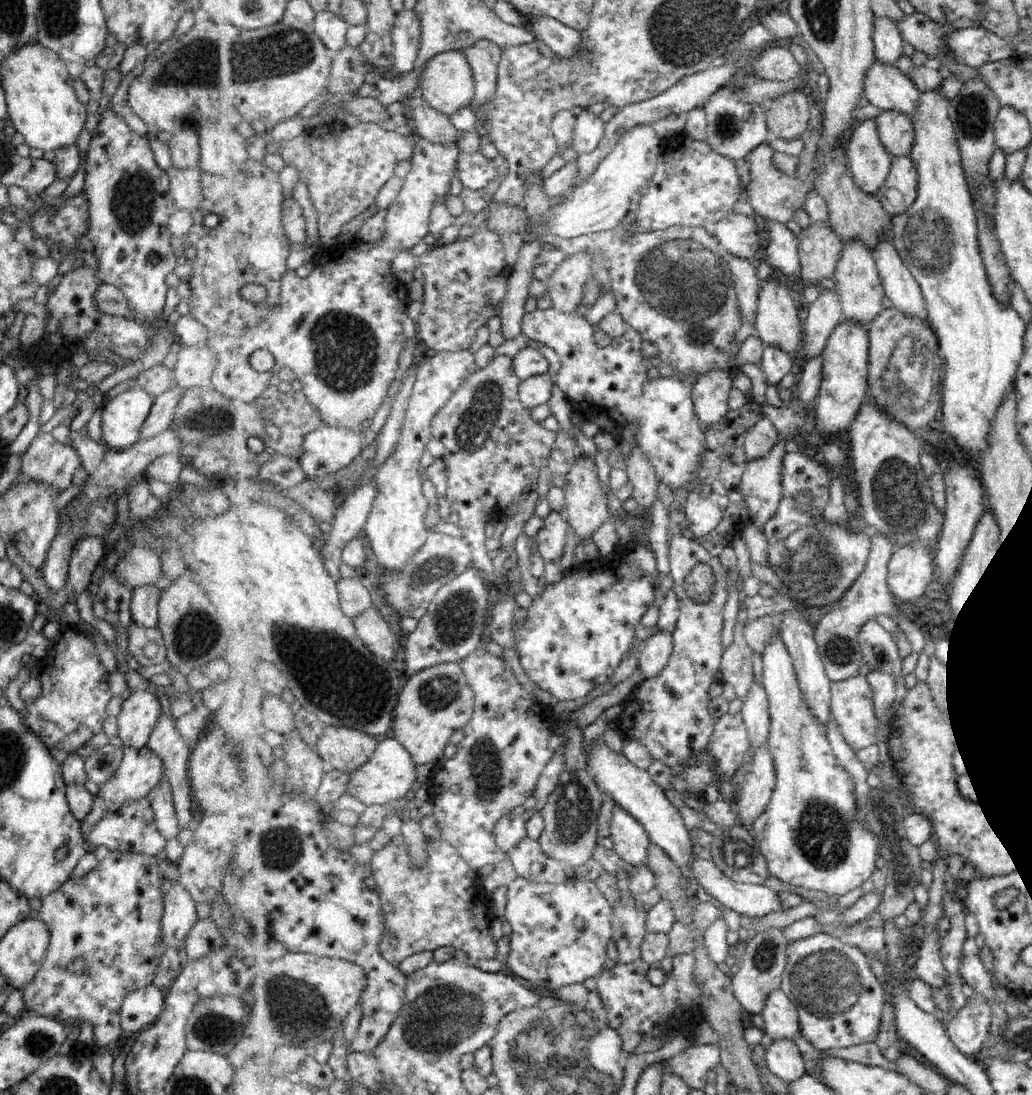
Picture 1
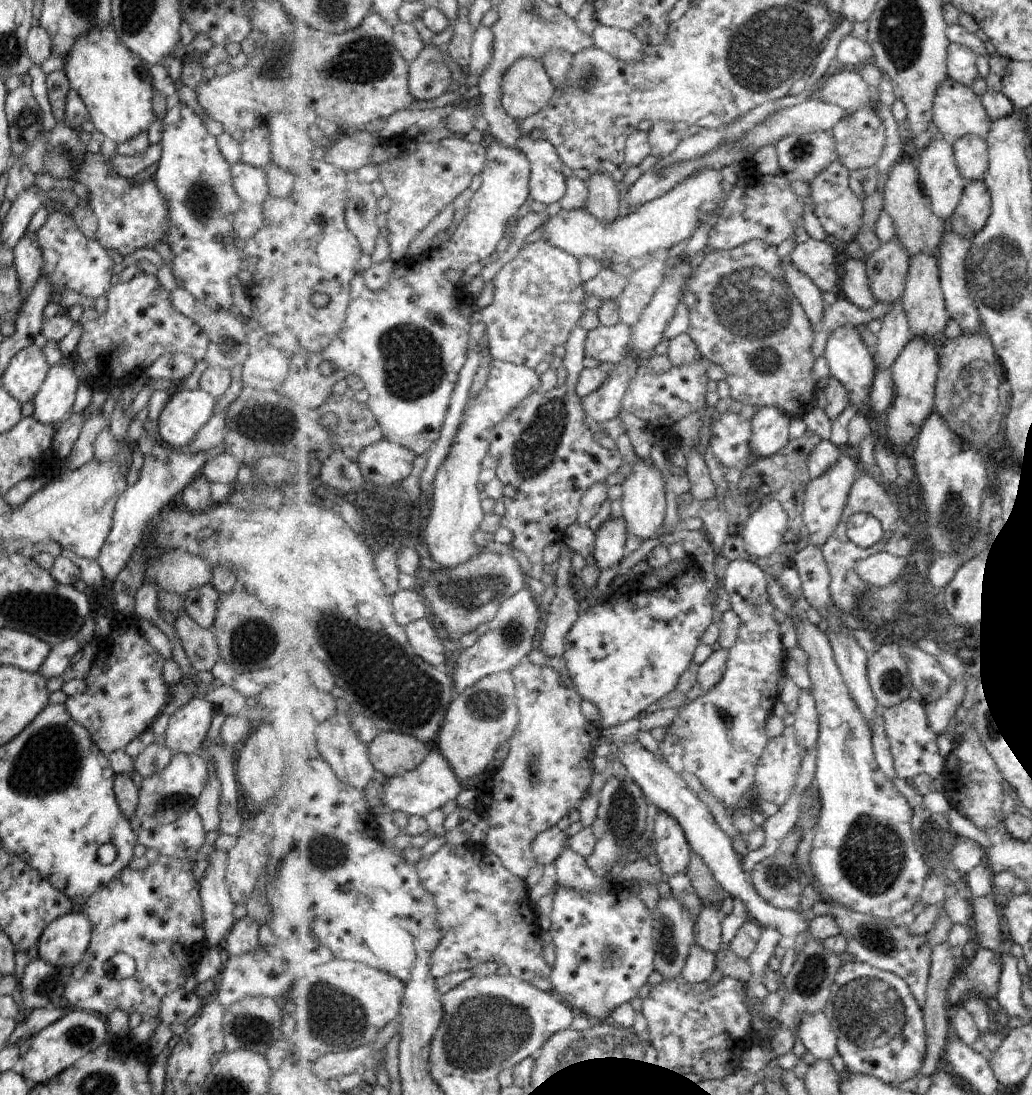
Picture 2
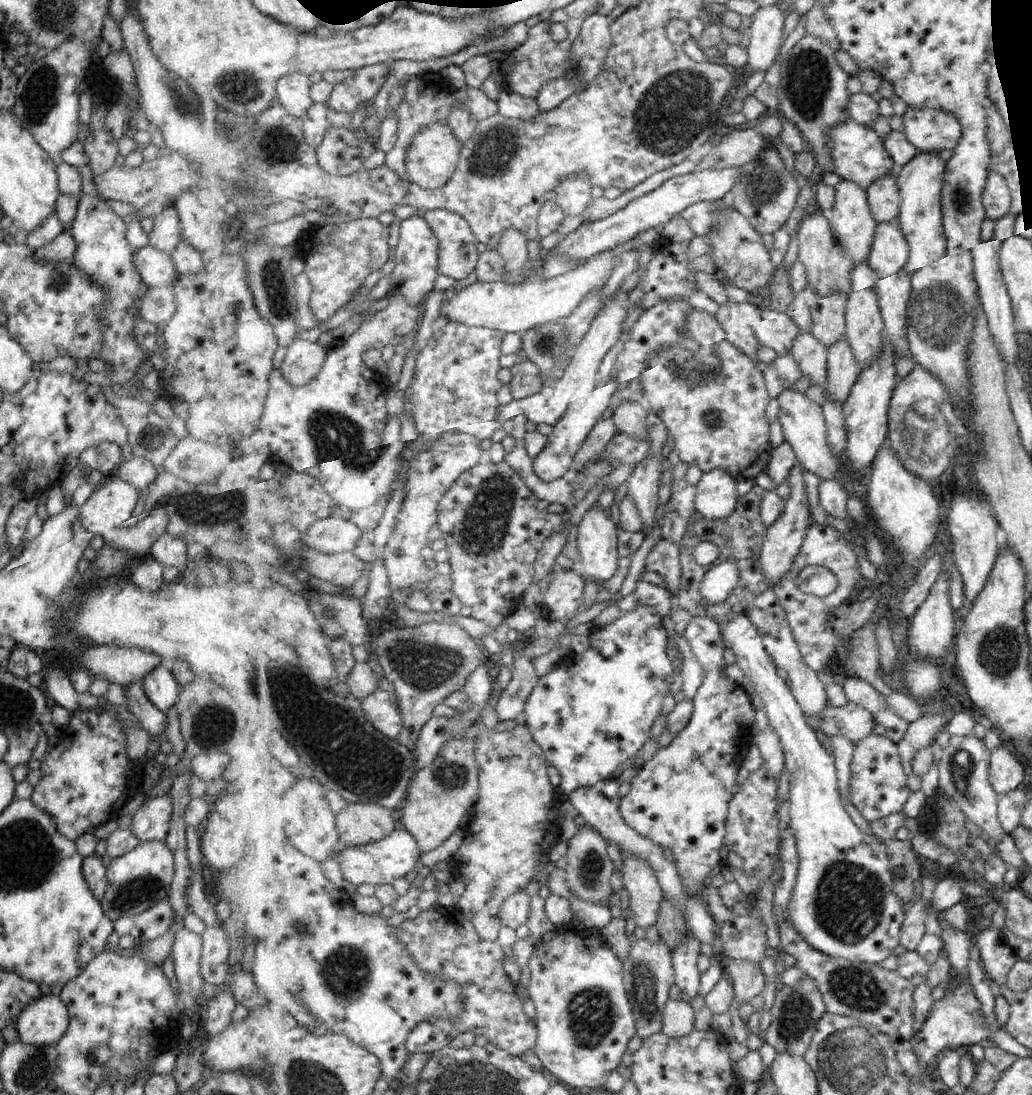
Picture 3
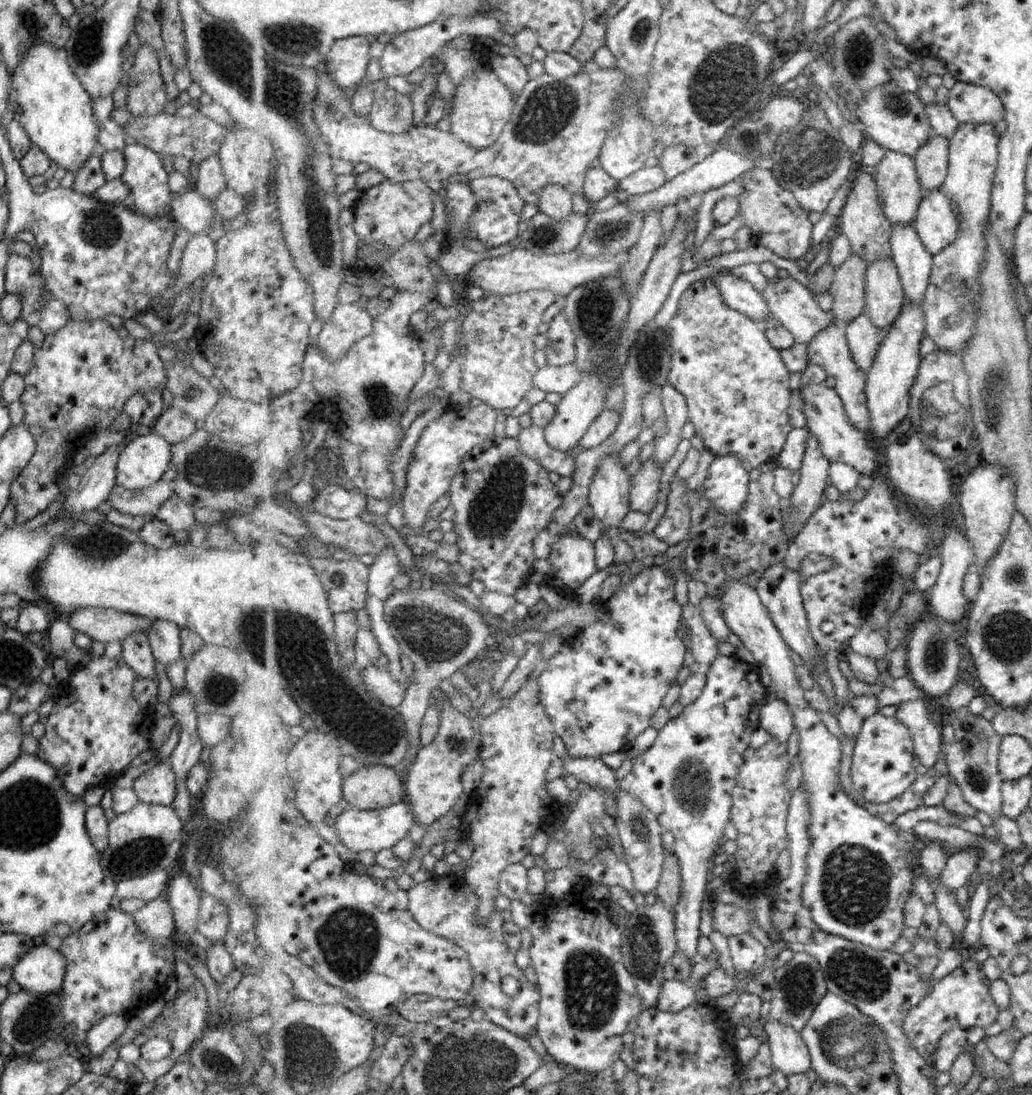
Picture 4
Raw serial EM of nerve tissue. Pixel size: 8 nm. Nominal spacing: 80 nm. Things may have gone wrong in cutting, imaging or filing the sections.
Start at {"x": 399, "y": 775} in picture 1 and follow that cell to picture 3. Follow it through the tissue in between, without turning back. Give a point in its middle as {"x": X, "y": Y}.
{"x": 382, "y": 863}

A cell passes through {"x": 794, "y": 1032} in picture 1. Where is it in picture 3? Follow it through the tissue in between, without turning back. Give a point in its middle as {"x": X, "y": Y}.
{"x": 795, "y": 1080}

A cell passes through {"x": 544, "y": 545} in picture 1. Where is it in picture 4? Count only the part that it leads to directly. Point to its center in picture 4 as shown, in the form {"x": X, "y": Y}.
{"x": 572, "y": 559}

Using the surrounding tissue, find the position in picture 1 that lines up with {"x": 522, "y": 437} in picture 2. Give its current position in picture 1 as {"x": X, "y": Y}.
{"x": 459, "y": 423}

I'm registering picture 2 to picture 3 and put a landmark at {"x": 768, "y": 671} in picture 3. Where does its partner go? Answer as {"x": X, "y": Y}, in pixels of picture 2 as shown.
{"x": 808, "y": 619}

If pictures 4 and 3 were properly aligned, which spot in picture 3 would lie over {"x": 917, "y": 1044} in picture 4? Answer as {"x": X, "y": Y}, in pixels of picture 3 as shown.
{"x": 921, "y": 1059}

